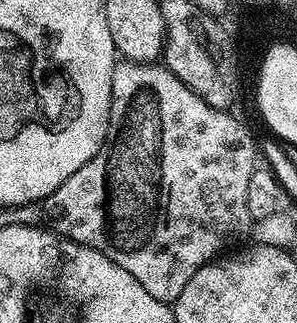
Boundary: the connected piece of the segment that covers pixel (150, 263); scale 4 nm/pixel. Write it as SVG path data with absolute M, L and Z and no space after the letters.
M128 60L116 64L115 69L111 72L111 106L103 145L97 151L97 155L93 155L93 159L89 159L89 163L85 163L85 167L81 167L81 171L73 171L73 175L69 175L69 179L65 179L65 183L61 183L61 187L57 187L47 196L45 217L46 220L47 217L51 220L50 228L60 238L96 249L117 267L131 273L133 279L149 295L153 295L158 301L166 302L172 295L178 294L183 285L200 267L207 264L208 261L216 260L224 252L223 244L230 239L231 228L235 225L235 208L239 209L244 204L246 187L251 180L251 174L257 169L257 164L255 164L257 145L255 149L255 141L251 138L250 131L237 118L230 117L229 114L227 109L214 109L213 106L206 105L193 90L185 87L185 83L178 81L162 64Z

